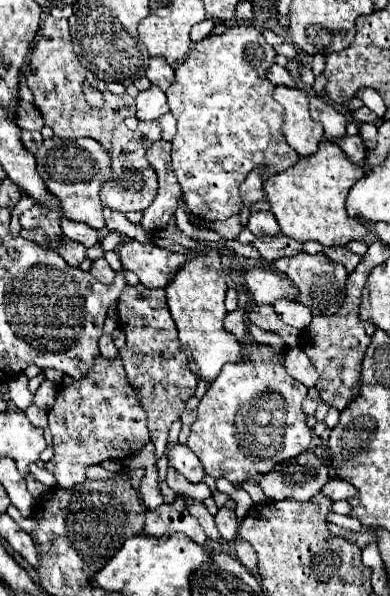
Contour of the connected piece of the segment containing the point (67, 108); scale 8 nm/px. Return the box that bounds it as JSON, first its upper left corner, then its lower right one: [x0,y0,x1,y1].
[24,16,162,212]

